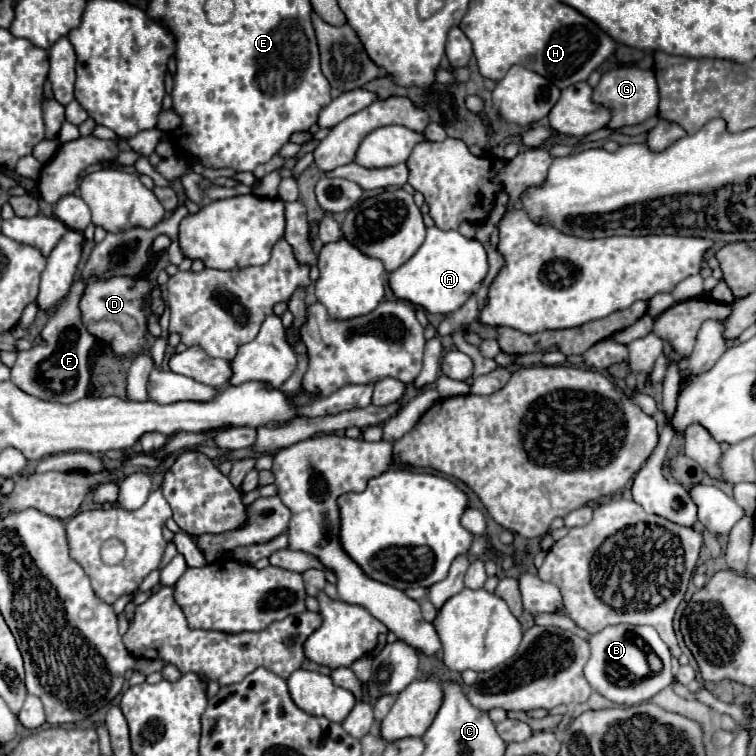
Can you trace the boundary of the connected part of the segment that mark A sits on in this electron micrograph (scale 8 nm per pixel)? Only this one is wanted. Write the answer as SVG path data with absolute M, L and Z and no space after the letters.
M432 226L428 228L420 250L390 274L390 286L398 298L418 304L430 314L448 316L478 292L486 274L488 256L476 238L466 238L458 230L442 230L438 226Z

